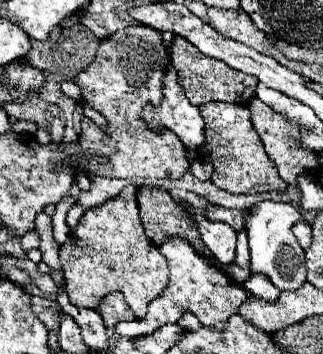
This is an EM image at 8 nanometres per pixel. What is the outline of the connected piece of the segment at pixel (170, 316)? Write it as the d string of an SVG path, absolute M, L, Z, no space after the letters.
M166 239L160 247L160 253L168 259L170 267L170 283L162 297L154 299L148 305L148 315L142 321L132 321L132 323L118 323L114 331L118 335L130 335L130 337L140 337L144 333L152 333L158 327L166 323L176 323L184 311L192 311L198 315L200 323L210 329L224 329L226 319L232 313L238 313L238 307L248 299L246 291L232 283L224 273L214 267L210 261L206 261L202 255L198 255L186 241L182 239Z

